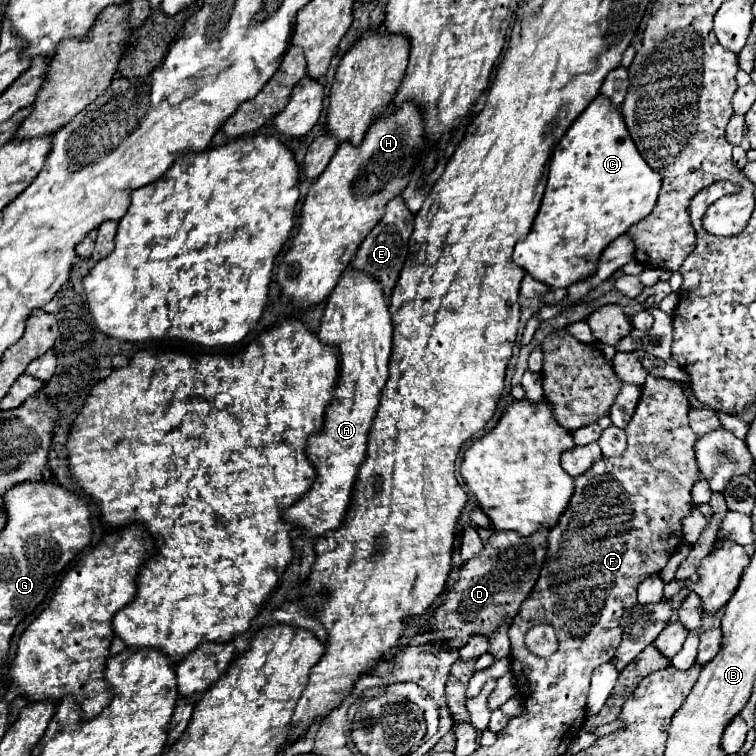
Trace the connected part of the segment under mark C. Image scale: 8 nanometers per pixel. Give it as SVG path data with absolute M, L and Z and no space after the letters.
M596 96L556 146L550 158L548 184L540 210L530 234L514 246L512 260L550 288L568 288L576 280L584 280L584 276L590 276L596 270L604 248L652 212L658 200L660 182L660 174L652 170L636 150L622 114L614 110L606 96Z

